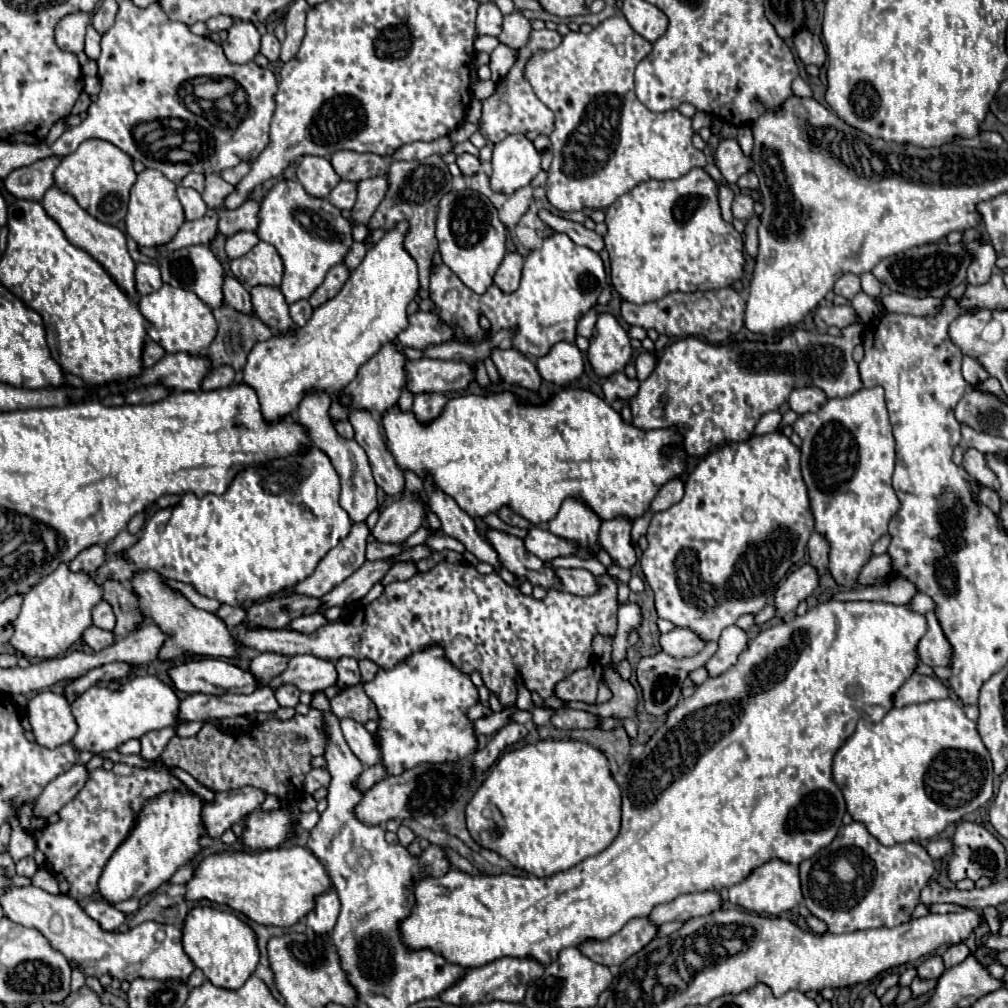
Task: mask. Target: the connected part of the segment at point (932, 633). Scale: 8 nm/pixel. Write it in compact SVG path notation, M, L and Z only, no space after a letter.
M927 612L927 634L917 646L919 660L929 666L949 666L949 660L953 658L953 648L949 640L945 640L943 628L935 616L935 612Z

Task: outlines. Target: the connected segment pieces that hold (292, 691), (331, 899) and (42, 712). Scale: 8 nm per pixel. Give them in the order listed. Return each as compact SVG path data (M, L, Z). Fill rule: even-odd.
M283 684L281 688L275 690L275 696L277 696L279 704L285 706L285 708L299 704L299 694L301 694L301 690L293 688L293 684Z
M331 890L325 896L319 896L315 900L315 908L309 912L307 916L307 926L315 932L315 934L329 934L337 922L341 904L339 904L339 896L335 890Z
M49 690L39 692L29 700L27 714L37 744L45 748L67 744L77 732L75 716L71 714L71 706L63 694L53 694Z

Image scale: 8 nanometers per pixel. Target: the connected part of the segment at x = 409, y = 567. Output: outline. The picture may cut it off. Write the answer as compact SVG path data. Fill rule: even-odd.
M407 560L405 564L395 564L395 566L385 574L385 578L381 580L381 584L387 586L387 584L391 584L391 582L397 582L399 578L411 578L411 576L415 576L415 574L417 574L417 564L411 562L411 560Z

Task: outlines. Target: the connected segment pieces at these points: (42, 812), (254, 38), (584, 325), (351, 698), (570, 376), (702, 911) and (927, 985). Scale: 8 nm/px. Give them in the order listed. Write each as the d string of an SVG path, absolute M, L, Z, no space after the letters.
M75 764L71 770L49 782L33 804L33 816L49 818L51 814L57 814L85 786L87 774L89 772L85 770L83 764Z
M239 20L229 28L229 38L223 42L223 50L229 62L245 64L259 52L259 42L261 34L257 32L257 28L251 22Z
M591 308L591 310L579 320L579 324L577 324L577 334L589 338L591 332L593 332L593 328L595 328L595 320L597 320L597 308Z
M351 686L341 690L335 698L331 698L331 710L337 718L353 718L361 724L377 718L375 704L365 694L363 686Z
M561 342L553 346L547 356L537 358L537 370L543 380L567 388L569 384L577 382L585 370L583 354L575 344Z
M695 892L695 894L681 894L673 902L655 906L647 916L651 924L663 922L685 922L693 916L705 916L721 908L721 896L717 892Z
M915 978L913 984L911 984L911 990L913 990L913 996L919 996L919 994L927 994L927 992L933 990L935 986L937 986L937 978L933 978L933 980Z

